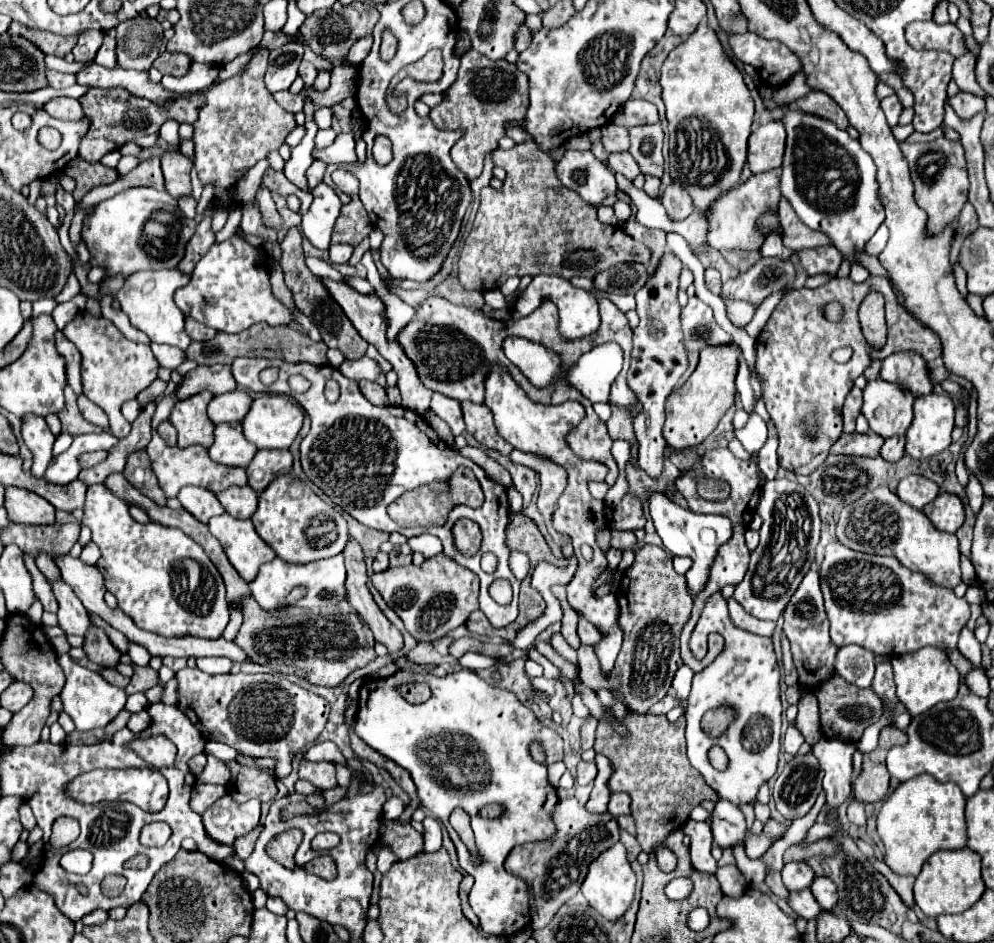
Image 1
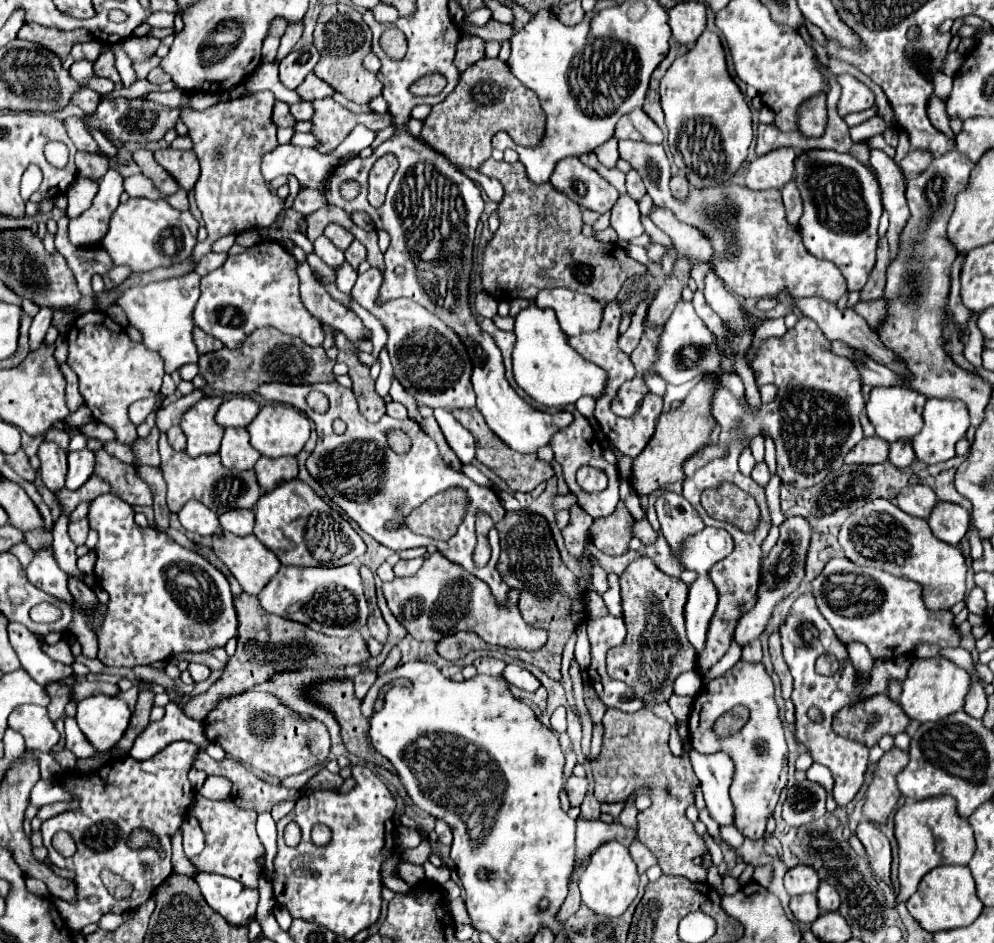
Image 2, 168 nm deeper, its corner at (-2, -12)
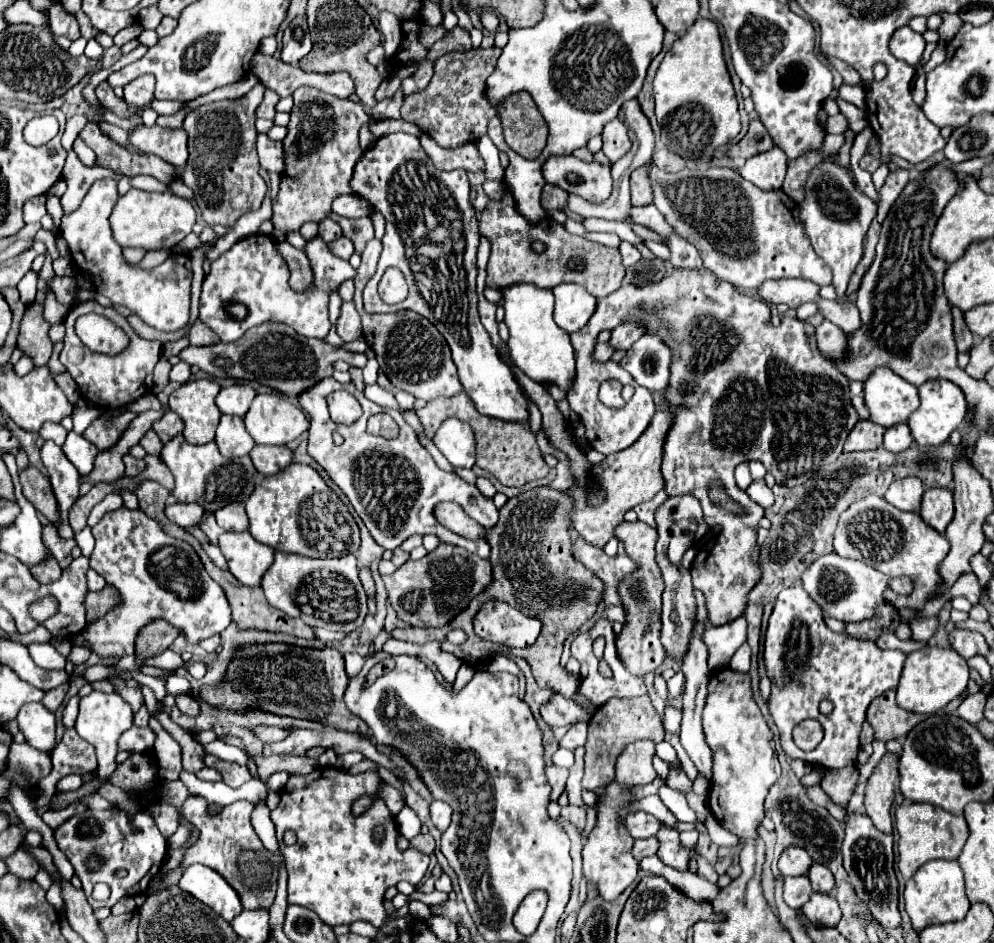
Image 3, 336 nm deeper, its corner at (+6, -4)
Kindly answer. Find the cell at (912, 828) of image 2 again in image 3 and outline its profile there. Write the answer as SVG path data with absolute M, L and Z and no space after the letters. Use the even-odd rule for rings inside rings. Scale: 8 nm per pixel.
M904 802L894 812L896 830L898 830L898 868L902 876L908 880L914 872L928 860L944 858L956 860L968 840L968 826L962 816L952 816L942 808L932 804L918 804L918 802Z

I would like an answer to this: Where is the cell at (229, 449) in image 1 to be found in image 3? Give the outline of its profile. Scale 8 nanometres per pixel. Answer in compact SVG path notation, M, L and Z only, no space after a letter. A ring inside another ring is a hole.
M222 416L216 430L216 444L222 456L244 456L254 448L240 416Z

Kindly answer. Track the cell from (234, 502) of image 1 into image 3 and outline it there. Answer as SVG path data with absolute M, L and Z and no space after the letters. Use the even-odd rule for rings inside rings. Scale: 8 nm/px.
M232 502L220 510L214 512L218 526L222 526L224 530L234 530L234 532L242 532L248 528L248 518L244 512L244 504L242 502Z

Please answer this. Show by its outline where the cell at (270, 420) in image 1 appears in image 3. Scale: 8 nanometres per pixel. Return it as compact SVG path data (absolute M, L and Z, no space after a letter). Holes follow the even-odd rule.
M256 394L244 416L248 434L256 444L280 446L308 430L306 414L296 403L276 394Z

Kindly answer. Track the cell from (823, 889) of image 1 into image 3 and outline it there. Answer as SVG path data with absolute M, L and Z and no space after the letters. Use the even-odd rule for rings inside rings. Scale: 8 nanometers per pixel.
M812 864L808 878L812 882L812 890L814 892L822 892L822 894L830 894L830 890L834 888L834 876L828 868L824 868L822 864Z

